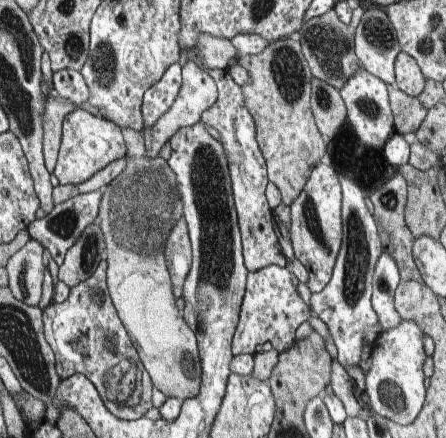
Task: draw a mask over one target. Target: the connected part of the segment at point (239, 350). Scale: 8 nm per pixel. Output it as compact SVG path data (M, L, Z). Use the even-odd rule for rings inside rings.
M269 265L261 271L249 272L241 320L234 332L234 354L254 355L265 342L271 342L272 348L278 353L289 351L294 346L295 332L305 320L309 320L311 313L310 306L303 302L291 278L293 274L289 274L286 266Z

